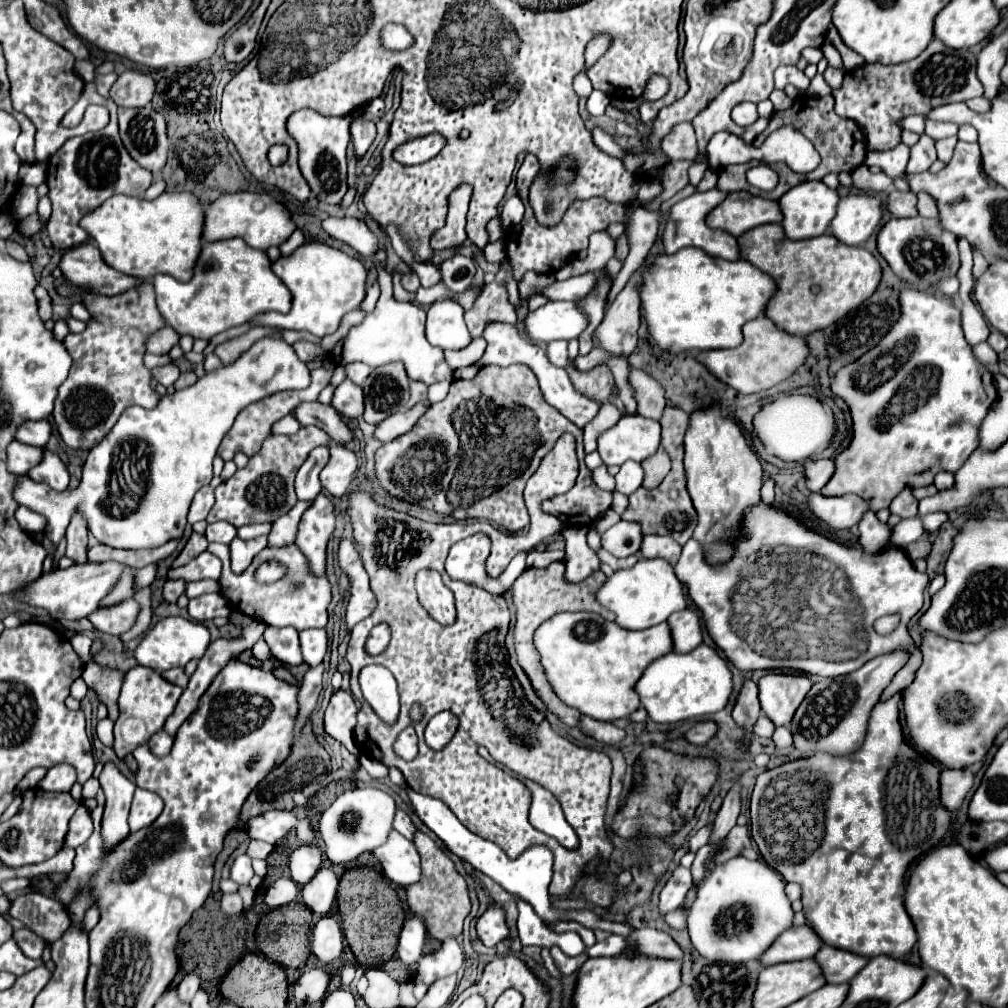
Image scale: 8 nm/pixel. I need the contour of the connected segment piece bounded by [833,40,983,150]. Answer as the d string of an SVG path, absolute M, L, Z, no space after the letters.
M933 40L925 52L921 52L921 56L905 62L905 64L897 64L897 66L881 66L881 64L863 64L851 72L845 74L845 80L841 84L841 88L837 88L833 92L835 96L835 112L843 118L849 118L853 122L859 124L859 128L863 130L867 144L871 150L889 150L893 146L897 146L901 142L901 126L899 122L911 114L927 114L929 110L943 106L943 104L951 104L951 102L965 102L969 98L975 96L983 96L983 84L977 78L977 58L973 52L969 50L955 50L949 48L945 44L941 44L941 40Z

